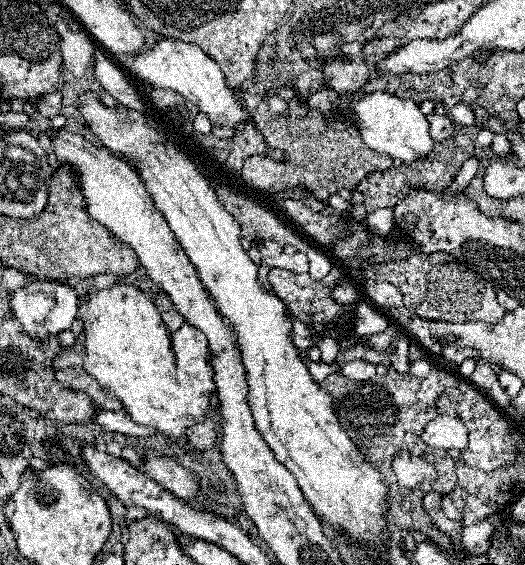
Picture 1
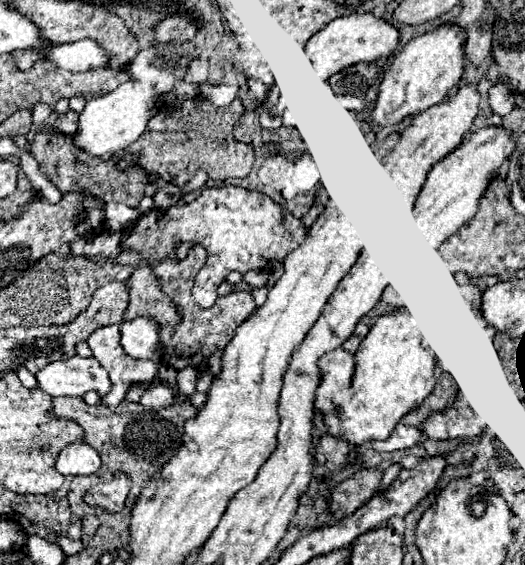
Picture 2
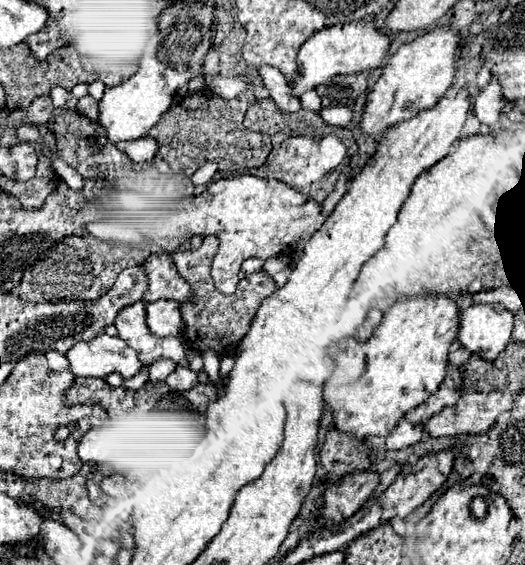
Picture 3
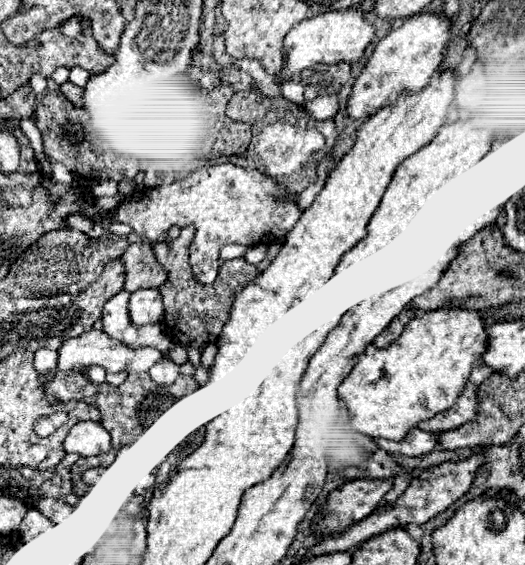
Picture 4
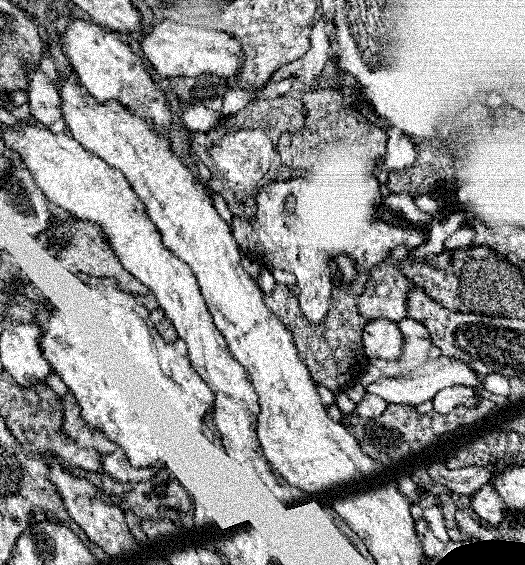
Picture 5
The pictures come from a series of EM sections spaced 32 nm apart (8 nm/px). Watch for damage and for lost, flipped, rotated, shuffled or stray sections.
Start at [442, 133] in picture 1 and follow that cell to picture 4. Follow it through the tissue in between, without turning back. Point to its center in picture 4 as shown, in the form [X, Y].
[74, 94]

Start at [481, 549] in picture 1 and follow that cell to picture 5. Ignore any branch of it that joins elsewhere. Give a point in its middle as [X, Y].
[488, 505]

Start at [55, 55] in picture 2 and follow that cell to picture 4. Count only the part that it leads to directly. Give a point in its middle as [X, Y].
[69, 28]

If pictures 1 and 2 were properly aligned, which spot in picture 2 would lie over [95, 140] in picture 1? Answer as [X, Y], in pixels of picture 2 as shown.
[463, 139]

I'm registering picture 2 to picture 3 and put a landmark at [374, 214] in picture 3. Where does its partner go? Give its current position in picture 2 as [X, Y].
[347, 235]

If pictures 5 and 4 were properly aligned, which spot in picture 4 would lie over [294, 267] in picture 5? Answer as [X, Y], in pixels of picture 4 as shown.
[224, 242]

